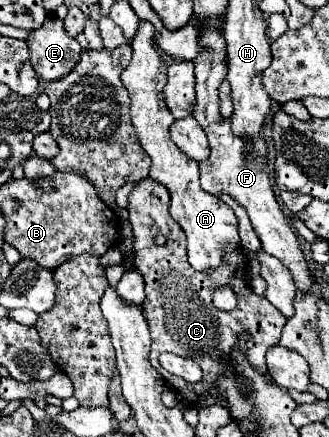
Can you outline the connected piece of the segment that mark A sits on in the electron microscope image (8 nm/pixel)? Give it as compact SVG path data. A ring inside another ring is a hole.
M139 20L139 30L131 42L133 58L127 68L121 72L123 86L131 98L131 124L137 130L139 142L143 150L151 156L151 172L149 176L163 184L171 194L171 216L187 234L187 250L189 250L189 264L195 270L209 270L221 266L223 252L239 248L239 232L237 232L237 216L233 210L215 198L213 194L205 192L199 184L199 166L195 160L187 160L183 152L175 146L169 138L169 126L173 124L173 116L163 100L163 88L167 84L167 64L159 54L159 48L153 44L153 26L145 20Z

